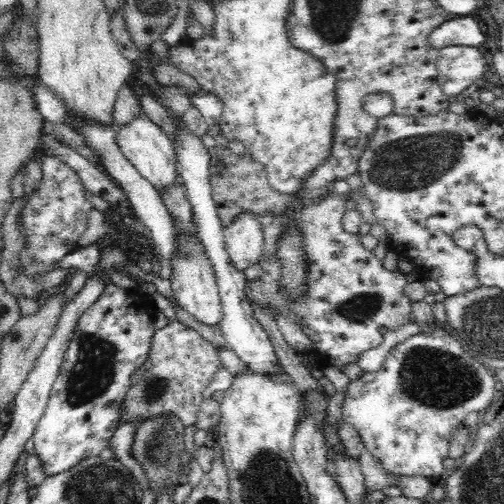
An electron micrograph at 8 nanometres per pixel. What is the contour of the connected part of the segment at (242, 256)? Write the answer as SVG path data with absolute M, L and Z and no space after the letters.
M252 213L240 214L223 230L225 247L240 273L259 264L263 255L264 235L260 221Z

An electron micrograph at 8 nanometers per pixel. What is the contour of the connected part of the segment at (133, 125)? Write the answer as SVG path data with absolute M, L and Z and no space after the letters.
M138 113L130 124L117 128L116 145L124 157L136 168L136 171L152 183L152 187L159 192L166 192L179 176L176 151L170 138L144 113Z

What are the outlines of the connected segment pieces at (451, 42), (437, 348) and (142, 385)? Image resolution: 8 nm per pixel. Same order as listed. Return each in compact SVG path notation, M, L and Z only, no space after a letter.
M474 16L456 17L440 24L430 32L428 41L432 47L441 49L448 46L464 45L479 48L484 44L484 32L480 29Z
M433 323L430 327L427 327L425 331L400 341L400 344L396 344L396 346L390 350L382 366L376 372L363 372L357 379L349 380L344 404L342 404L343 421L357 430L365 448L370 450L373 456L383 464L386 471L395 475L404 476L440 476L444 470L442 462L444 462L445 458L449 457L449 444L452 432L454 432L455 428L463 424L462 421L465 420L471 412L479 414L481 411L487 411L487 408L492 404L492 400L494 400L496 381L497 377L494 372L486 368L479 360L472 358L471 353L466 351L461 341L450 332L449 327L436 327L435 323Z
M170 319L166 326L155 330L147 361L132 373L132 386L122 402L118 423L138 425L148 418L167 417L179 420L184 426L192 426L204 400L202 392L220 366L218 349L210 341L178 319Z

